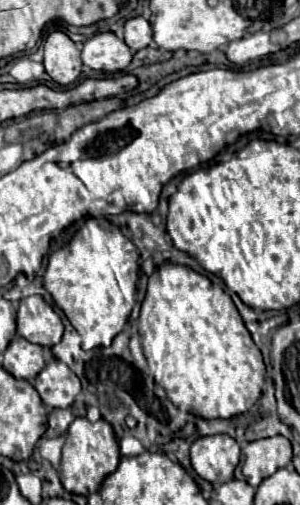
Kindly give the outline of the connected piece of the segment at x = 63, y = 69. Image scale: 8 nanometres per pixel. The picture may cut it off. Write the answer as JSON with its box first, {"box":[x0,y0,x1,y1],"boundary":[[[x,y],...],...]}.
{"box":[44,32,80,86],"boundary":[[[52,32],[44,40],[44,68],[48,76],[62,86],[72,84],[80,76],[80,50],[64,32]]]}

